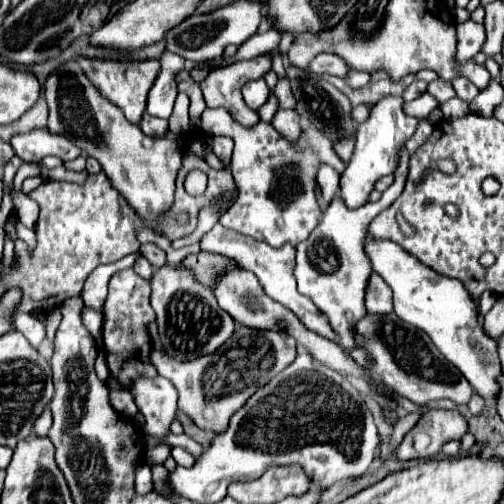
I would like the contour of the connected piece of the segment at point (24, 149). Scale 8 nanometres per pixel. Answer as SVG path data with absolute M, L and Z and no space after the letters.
M34 129L28 133L14 135L10 145L22 161L40 161L46 155L60 157L64 163L74 161L80 155L80 149L64 139L62 135L52 135L48 129Z

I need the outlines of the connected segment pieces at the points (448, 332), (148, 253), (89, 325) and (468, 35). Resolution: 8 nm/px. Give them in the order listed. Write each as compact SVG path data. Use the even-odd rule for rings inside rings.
M366 233L364 251L384 281L394 291L394 313L406 323L420 327L426 331L442 355L460 369L460 373L470 381L474 391L484 399L496 401L500 393L498 379L502 377L500 357L498 357L498 339L490 337L482 323L478 305L472 299L472 293L464 287L460 279L452 279L436 273L432 267L426 267L416 257L406 253L398 243L390 239L374 239L372 233ZM398 273L408 273L408 277L400 277Z
M144 243L140 247L140 253L152 263L152 267L160 267L160 263L166 263L166 253L154 243Z
M84 305L84 309L82 309L82 323L96 337L96 341L102 343L102 315L96 309Z
M468 19L466 23L456 25L458 31L458 59L472 59L476 53L480 53L484 39L486 39L486 29L482 23L476 23Z

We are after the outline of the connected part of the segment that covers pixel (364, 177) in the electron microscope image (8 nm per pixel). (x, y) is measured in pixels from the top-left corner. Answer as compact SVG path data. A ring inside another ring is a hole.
M382 97L376 103L376 107L370 111L368 121L358 125L356 147L354 147L352 159L346 165L346 171L342 173L342 179L340 179L340 197L346 203L346 207L356 209L356 207L366 205L370 193L374 191L374 183L380 177L394 173L400 147L410 139L410 135L416 131L416 125L420 123L418 119L404 115L402 103L404 103L402 97Z

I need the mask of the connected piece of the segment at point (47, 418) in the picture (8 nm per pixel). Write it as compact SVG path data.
M46 407L44 413L36 419L36 423L34 423L34 431L36 431L38 435L46 435L48 429L50 429L50 425L52 425L52 411L50 411L50 407Z

